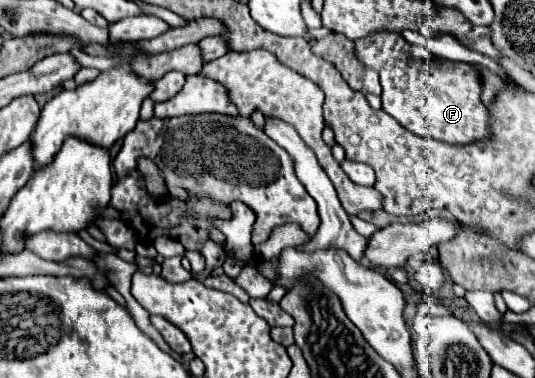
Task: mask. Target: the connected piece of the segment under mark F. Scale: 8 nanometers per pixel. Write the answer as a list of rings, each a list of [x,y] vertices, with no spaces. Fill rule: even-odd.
[[[375,31],[353,43],[355,57],[381,79],[383,111],[395,117],[405,129],[451,145],[491,139],[489,111],[479,99],[483,91],[483,75],[477,67],[435,59],[425,47],[407,43],[395,31]]]

